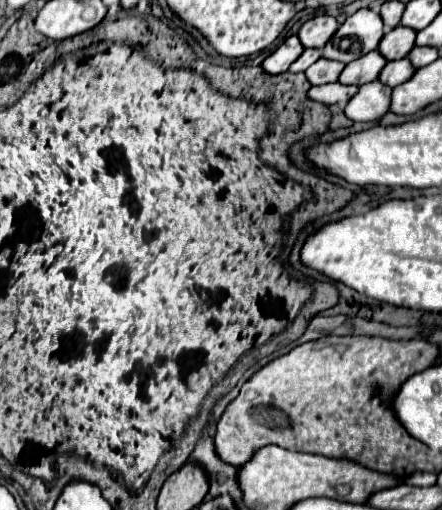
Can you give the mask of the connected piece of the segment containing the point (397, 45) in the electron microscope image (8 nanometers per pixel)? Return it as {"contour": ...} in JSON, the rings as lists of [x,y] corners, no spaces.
{"contour":[[[397,26],[391,32],[387,32],[381,38],[381,44],[377,46],[377,50],[381,52],[381,56],[385,56],[387,60],[399,60],[405,58],[409,54],[409,50],[415,46],[415,34],[411,28],[407,26]]]}

